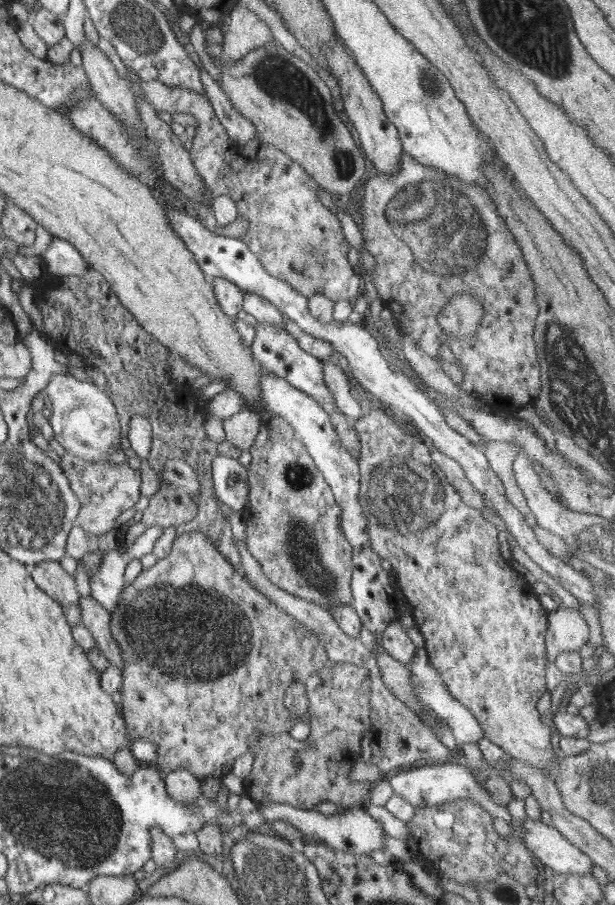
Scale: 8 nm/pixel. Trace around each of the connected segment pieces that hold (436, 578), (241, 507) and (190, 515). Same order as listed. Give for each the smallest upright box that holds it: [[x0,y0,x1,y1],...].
[[353,405,559,782],[212,456,249,513],[140,458,199,530]]

